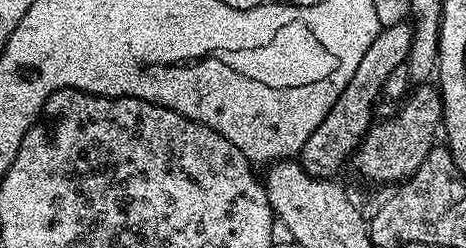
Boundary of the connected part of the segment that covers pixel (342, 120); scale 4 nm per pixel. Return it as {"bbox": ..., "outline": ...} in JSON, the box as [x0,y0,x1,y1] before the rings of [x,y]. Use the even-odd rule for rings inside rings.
{"bbox":[300,23,413,177],"outline":[[[409,23],[388,26],[382,28],[378,37],[372,42],[372,46],[368,46],[364,58],[360,58],[360,66],[356,66],[356,74],[352,74],[352,82],[344,86],[344,94],[336,98],[324,122],[320,122],[320,126],[312,130],[308,142],[304,142],[300,153],[300,163],[302,169],[310,176],[337,177],[342,163],[345,160],[347,163],[353,157],[363,136],[375,123],[374,103],[382,96],[384,78],[388,78],[388,74],[392,74],[396,66],[406,63],[406,59],[410,56],[413,33],[413,27]]]}

